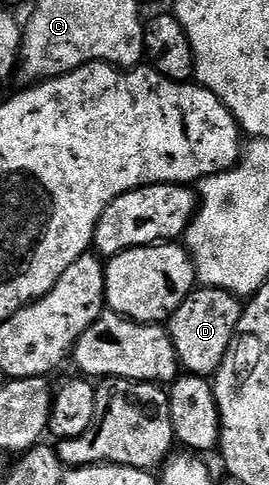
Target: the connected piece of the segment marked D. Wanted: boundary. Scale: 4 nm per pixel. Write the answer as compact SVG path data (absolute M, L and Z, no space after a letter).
M197 288L186 293L185 303L178 306L167 323L169 335L175 344L178 363L188 373L197 374L200 378L209 378L216 374L223 364L231 340L237 335L242 309L242 299L225 290Z

